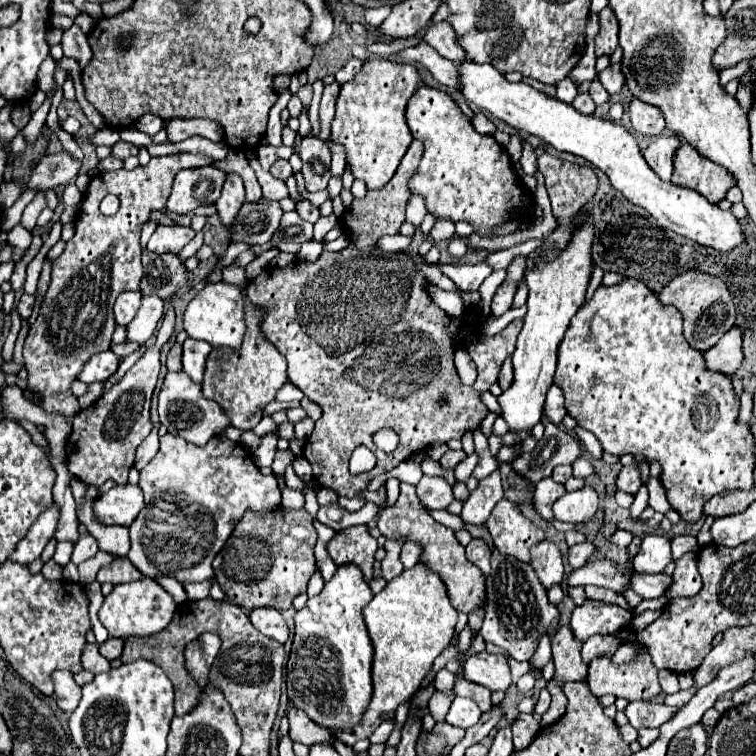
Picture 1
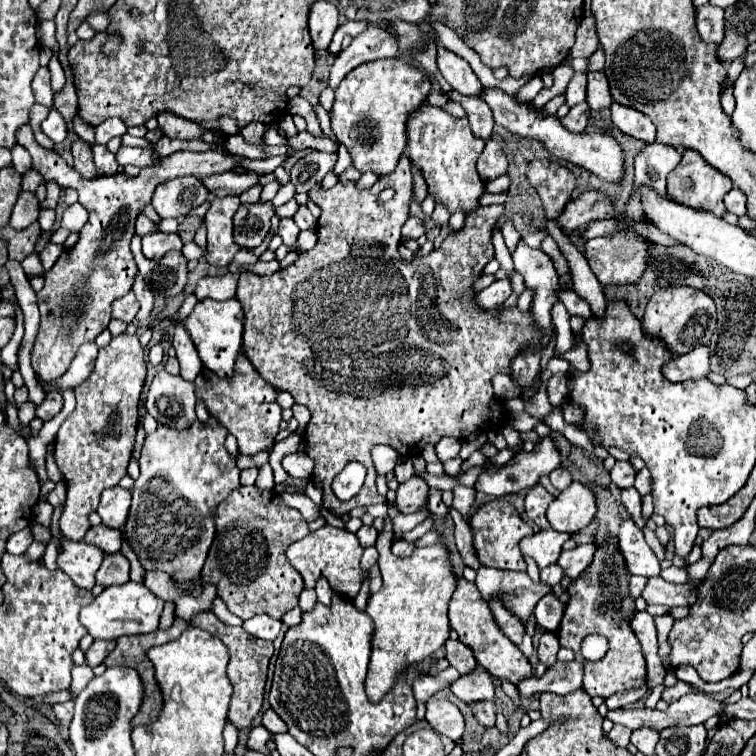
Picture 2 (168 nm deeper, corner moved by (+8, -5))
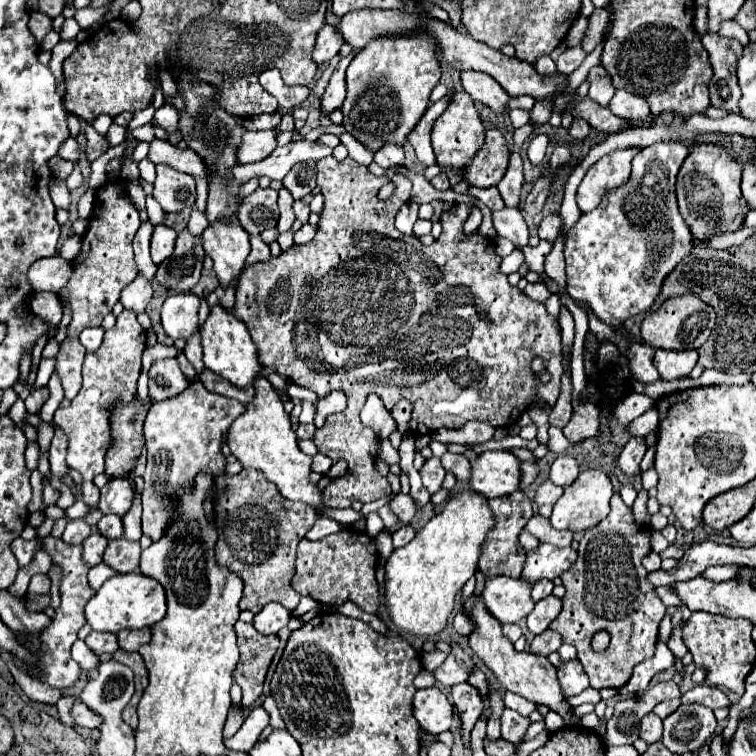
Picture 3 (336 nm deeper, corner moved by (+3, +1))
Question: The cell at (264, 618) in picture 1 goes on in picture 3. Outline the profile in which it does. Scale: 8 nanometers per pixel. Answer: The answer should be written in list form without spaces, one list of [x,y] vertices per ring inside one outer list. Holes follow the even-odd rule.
[[[271,602],[259,614],[255,614],[253,624],[261,634],[277,634],[289,622],[289,618],[291,614],[287,608],[279,606],[279,602]]]

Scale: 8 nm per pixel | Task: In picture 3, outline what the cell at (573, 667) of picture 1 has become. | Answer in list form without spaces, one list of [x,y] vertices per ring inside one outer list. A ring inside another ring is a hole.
[[[545,630],[533,638],[529,650],[531,650],[531,654],[537,654],[537,656],[549,656],[551,652],[557,652],[561,644],[563,644],[563,640],[561,640],[559,632]]]

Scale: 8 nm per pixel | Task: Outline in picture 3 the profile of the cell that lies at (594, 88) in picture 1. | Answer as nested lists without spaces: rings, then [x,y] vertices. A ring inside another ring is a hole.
[[[573,46],[573,48],[565,48],[563,54],[555,60],[555,66],[559,72],[563,74],[571,74],[585,58],[585,50],[581,46]]]

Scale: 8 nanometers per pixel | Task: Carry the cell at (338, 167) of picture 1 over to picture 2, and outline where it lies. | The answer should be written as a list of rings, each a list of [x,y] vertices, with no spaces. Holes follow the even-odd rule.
[[[302,96],[290,98],[290,100],[288,100],[288,112],[290,112],[290,114],[300,114],[300,116],[306,120],[308,132],[310,132],[312,136],[324,138],[322,128],[320,128],[320,124],[318,124],[318,118],[316,118],[316,114],[314,114],[314,110],[312,110],[312,104],[310,104],[306,98],[302,98]]]

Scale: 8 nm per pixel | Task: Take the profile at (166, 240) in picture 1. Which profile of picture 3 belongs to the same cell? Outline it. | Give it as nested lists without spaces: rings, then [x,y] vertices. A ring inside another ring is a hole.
[[[155,226],[151,236],[151,258],[155,264],[161,264],[165,258],[173,254],[177,232],[167,226]]]

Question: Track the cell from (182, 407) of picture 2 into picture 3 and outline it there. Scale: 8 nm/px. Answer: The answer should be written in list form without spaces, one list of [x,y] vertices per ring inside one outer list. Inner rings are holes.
[[[177,358],[157,360],[149,368],[149,398],[159,402],[163,398],[171,398],[181,394],[187,388],[187,380],[179,370]]]

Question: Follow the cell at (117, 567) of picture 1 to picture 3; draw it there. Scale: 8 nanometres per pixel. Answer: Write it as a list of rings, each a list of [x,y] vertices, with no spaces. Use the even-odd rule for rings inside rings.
[[[117,538],[117,540],[109,540],[103,562],[113,566],[113,570],[117,570],[119,574],[123,574],[123,572],[137,570],[139,556],[141,556],[139,542],[129,542],[125,538]]]

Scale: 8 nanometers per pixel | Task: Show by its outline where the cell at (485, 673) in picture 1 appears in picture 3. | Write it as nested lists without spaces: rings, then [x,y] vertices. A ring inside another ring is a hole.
[[[461,682],[461,684],[455,684],[451,688],[451,698],[453,698],[453,706],[457,710],[457,716],[461,718],[463,746],[471,748],[469,734],[471,734],[471,730],[473,730],[479,714],[481,714],[481,696],[471,684]]]

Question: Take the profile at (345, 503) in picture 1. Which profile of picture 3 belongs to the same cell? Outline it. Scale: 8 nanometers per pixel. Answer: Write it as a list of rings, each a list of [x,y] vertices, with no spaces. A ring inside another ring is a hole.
[[[435,456],[427,458],[425,464],[423,464],[423,468],[421,468],[421,476],[423,476],[423,484],[425,484],[425,488],[427,488],[431,494],[437,492],[437,490],[441,488],[443,476],[445,476],[445,470],[443,470],[439,458],[435,458]]]

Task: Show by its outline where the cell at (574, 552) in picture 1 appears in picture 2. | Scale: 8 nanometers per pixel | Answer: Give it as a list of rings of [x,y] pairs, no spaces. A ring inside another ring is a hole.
[[[550,564],[548,568],[544,568],[540,572],[540,580],[546,582],[546,584],[558,584],[562,580],[562,576],[564,574],[562,574],[562,568],[558,564]]]

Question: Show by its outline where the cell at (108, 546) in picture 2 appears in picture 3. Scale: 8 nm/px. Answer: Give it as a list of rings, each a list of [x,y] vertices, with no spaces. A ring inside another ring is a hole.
[[[103,516],[97,524],[97,530],[107,536],[109,540],[123,536],[123,522],[119,516]]]

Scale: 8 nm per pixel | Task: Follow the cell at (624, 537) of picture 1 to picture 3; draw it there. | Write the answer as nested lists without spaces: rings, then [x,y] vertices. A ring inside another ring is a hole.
[[[541,542],[535,550],[527,552],[527,560],[521,572],[521,580],[535,584],[539,580],[555,580],[575,562],[577,552],[573,548],[557,548]]]

